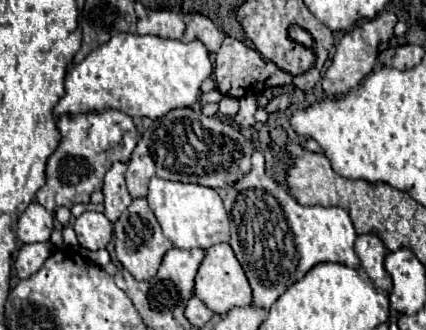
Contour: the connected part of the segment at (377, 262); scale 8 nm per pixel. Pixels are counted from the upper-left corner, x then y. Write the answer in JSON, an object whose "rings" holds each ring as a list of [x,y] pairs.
{"rings":[[[374,234],[358,236],[356,238],[356,254],[362,262],[362,268],[372,278],[374,286],[384,290],[384,292],[390,292],[392,290],[392,278],[388,276],[388,272],[384,268],[384,258],[386,258],[384,242]]]}

